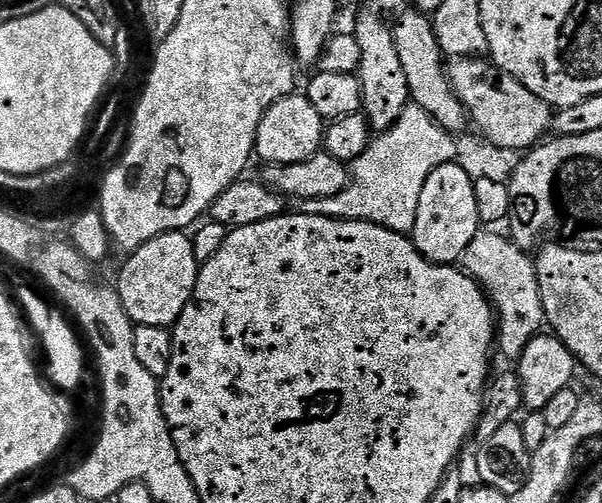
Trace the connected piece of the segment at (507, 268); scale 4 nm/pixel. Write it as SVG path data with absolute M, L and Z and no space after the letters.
M510 237L482 240L483 252L472 254L470 274L476 283L489 292L489 298L497 312L497 351L511 361L517 361L525 353L525 345L544 330L541 289L537 285L535 260Z

